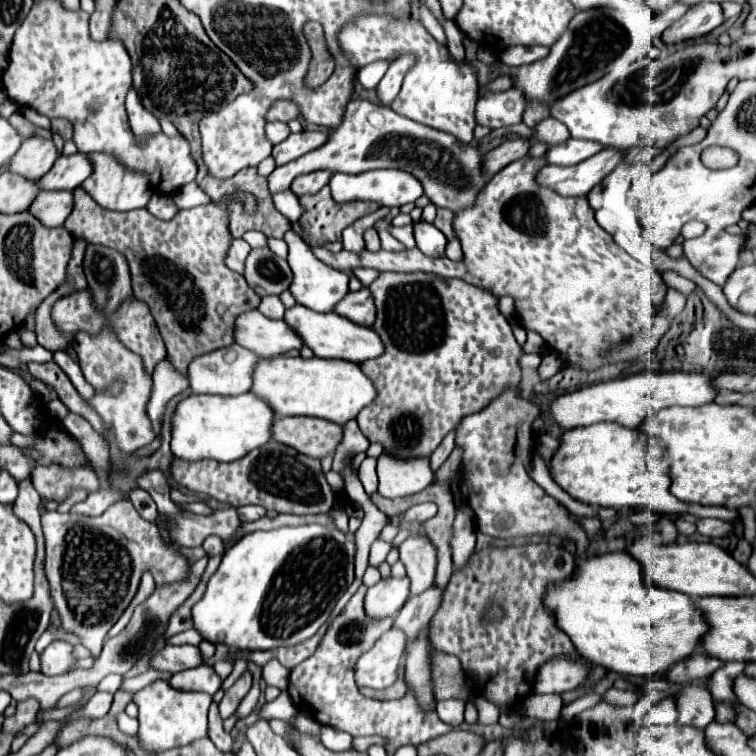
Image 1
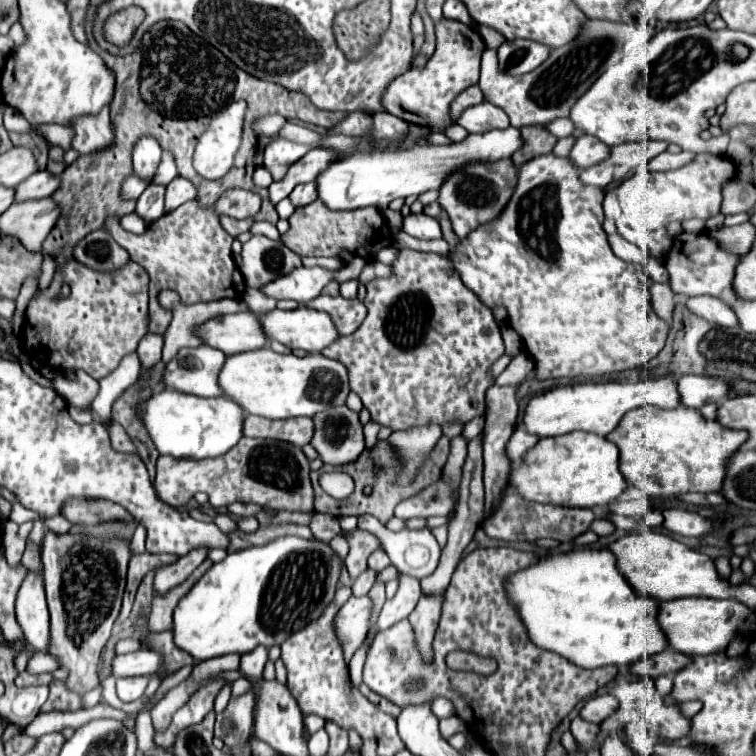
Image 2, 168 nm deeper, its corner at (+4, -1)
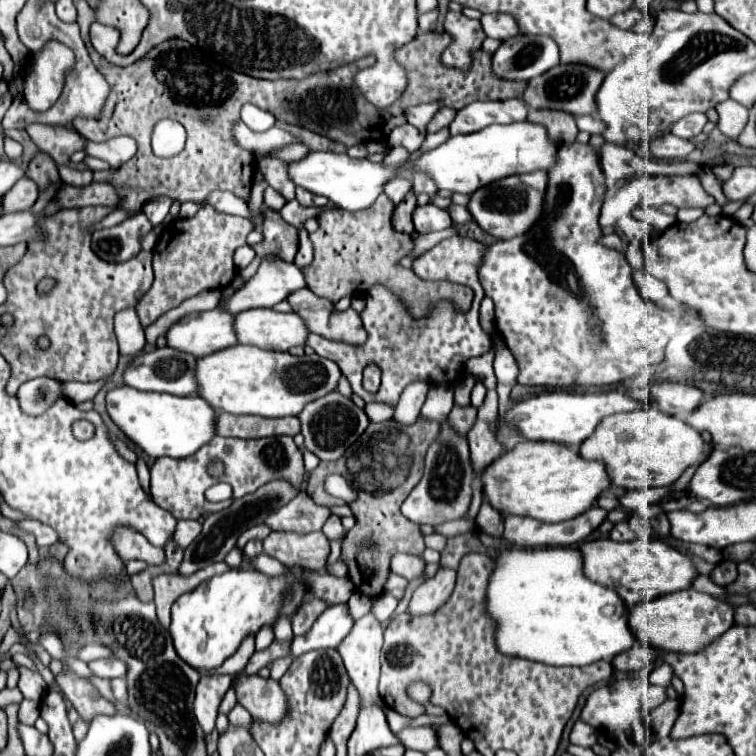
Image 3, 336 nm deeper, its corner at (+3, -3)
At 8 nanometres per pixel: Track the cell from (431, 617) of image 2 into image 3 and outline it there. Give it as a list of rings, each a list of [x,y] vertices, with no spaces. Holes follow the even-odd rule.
[[[439,567],[439,571],[431,579],[425,579],[415,589],[413,599],[409,603],[409,613],[411,615],[435,613],[443,605],[443,601],[447,601],[453,587],[455,587],[455,571]]]

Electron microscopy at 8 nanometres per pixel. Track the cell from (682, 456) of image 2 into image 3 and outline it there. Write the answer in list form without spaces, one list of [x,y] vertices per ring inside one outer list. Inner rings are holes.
[[[649,407],[605,417],[597,425],[595,433],[587,437],[579,449],[583,459],[601,461],[605,465],[613,487],[625,489],[673,485],[689,465],[703,463],[709,453],[711,445],[705,445],[695,429],[671,415],[657,413]]]

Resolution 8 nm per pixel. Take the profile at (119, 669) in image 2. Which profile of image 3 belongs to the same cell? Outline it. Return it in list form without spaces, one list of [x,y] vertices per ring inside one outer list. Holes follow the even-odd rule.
[[[117,657],[91,661],[91,663],[89,663],[89,669],[91,669],[93,675],[105,677],[105,679],[111,679],[111,677],[125,677],[125,673],[127,673],[127,667],[125,667],[123,661],[119,661]]]

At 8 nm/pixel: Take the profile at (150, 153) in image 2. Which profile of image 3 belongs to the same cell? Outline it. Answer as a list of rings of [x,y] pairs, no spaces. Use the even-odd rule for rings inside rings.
[[[155,197],[155,199],[151,199],[151,201],[147,201],[147,203],[143,205],[143,213],[145,213],[147,219],[151,221],[151,225],[159,225],[159,223],[165,221],[171,203],[173,203],[173,201],[167,199],[167,197]]]

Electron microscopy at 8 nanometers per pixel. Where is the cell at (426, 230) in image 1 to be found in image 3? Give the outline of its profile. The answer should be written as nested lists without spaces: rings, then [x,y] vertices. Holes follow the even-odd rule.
[[[433,203],[415,207],[413,211],[413,225],[415,231],[419,233],[431,233],[431,231],[441,231],[445,227],[449,227],[453,221],[449,217],[449,213],[445,209],[435,207]]]

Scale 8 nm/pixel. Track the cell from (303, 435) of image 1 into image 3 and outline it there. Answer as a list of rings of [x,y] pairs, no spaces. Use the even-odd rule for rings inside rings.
[[[217,413],[215,415],[215,431],[221,437],[239,437],[239,439],[257,439],[257,437],[271,437],[271,435],[295,435],[299,433],[299,419],[297,417],[281,417],[281,419],[267,419],[267,417],[253,417],[253,415],[231,415],[231,413]]]

